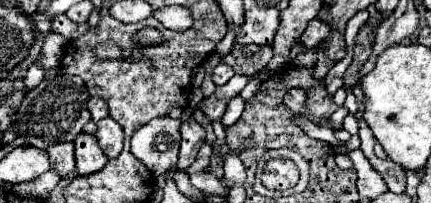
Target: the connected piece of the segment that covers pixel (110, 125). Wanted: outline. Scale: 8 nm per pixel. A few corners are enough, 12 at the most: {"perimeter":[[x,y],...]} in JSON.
{"perimeter":[[106,116],[98,122],[96,138],[108,158],[122,152],[124,130]]}

